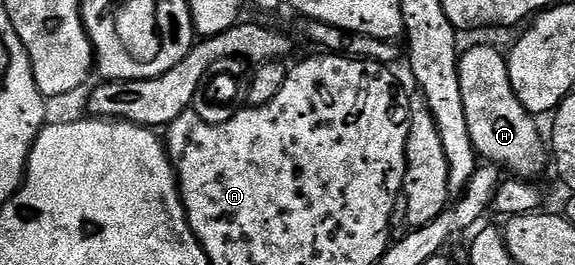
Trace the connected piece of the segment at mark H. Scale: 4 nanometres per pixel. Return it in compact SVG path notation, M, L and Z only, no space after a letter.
M477 44L460 53L457 69L459 86L463 94L463 110L467 110L467 130L471 130L471 142L482 161L500 166L506 173L517 178L537 178L545 168L547 144L541 141L538 121L519 102L509 77L509 62L504 51L492 48L489 44Z

